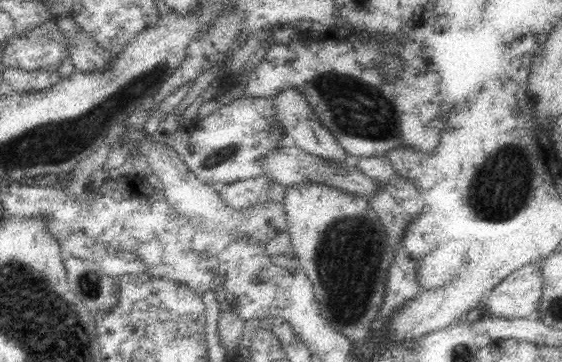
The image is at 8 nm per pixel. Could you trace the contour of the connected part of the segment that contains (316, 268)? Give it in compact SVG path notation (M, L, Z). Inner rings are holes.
M315 181L295 183L278 191L278 197L285 207L293 254L313 283L321 314L336 331L349 337L352 342L364 337L372 330L376 314L382 307L389 265L396 248L387 229L364 196L342 192L326 184L317 184Z

